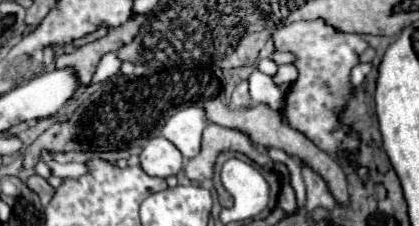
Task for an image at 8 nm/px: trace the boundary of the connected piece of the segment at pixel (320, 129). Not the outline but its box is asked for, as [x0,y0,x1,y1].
[273,21,369,153]

